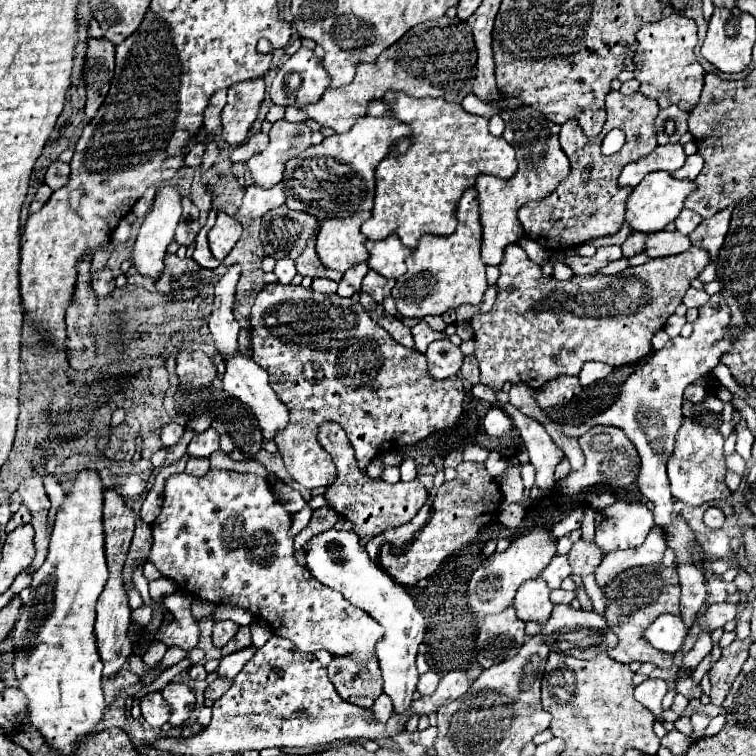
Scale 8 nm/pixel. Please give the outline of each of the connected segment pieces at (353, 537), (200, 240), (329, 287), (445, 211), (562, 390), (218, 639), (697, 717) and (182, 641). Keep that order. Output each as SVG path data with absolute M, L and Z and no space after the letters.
M324 531L304 543L302 549L306 553L306 567L314 579L342 593L354 607L366 611L386 629L386 635L378 643L376 653L384 677L384 693L392 699L394 713L404 713L412 703L412 695L418 683L416 658L426 633L426 621L422 613L416 609L406 589L370 561L366 549L360 547L358 535L354 531Z
M216 207L210 211L210 217L208 217L208 223L202 227L202 231L198 233L198 237L196 237L196 245L194 245L194 261L200 265L200 267L204 267L204 269L216 269L216 267L220 267L222 265L222 261L218 261L218 259L214 259L214 255L212 255L212 251L210 251L210 247L208 247L208 239L206 239L206 235L208 235L208 231L212 229L212 225L214 225L214 219L216 219Z
M314 279L312 289L314 289L314 291L320 291L320 293L336 293L338 283L332 281L332 279Z
M390 91L382 101L390 107L392 117L404 121L414 131L414 143L408 149L408 153L388 155L388 159L384 159L384 163L380 163L376 169L374 209L368 223L362 225L362 233L368 239L380 241L396 233L400 235L400 241L406 247L416 249L422 235L450 235L456 231L456 223L458 223L456 207L458 207L460 195L468 187L474 187L478 175L494 175L500 179L512 179L512 175L516 173L518 161L516 161L514 147L504 137L494 137L488 131L486 117L470 115L460 105L448 103L444 99L432 99L432 97L416 99L416 97L404 95L402 91Z
M558 377L546 383L542 389L536 391L536 401L540 407L556 407L568 403L574 395L582 389L578 377Z
M216 621L212 631L212 641L216 647L224 647L238 631L238 625L234 621Z
M694 713L692 717L692 725L694 725L694 739L702 739L704 735L704 729L708 727L708 723L710 723L710 717L708 715L704 715L704 713Z
M180 611L174 615L174 621L166 627L166 631L158 631L156 639L164 645L176 645L184 651L190 651L198 643L198 625L190 611Z

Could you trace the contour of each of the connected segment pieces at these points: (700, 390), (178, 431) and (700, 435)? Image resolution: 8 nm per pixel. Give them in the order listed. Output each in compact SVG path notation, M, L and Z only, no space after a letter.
M690 385L684 393L688 399L692 399L696 405L700 405L708 397L708 389L704 385Z
M168 423L166 427L162 427L162 443L164 447L172 447L174 443L180 441L180 437L184 435L184 427L178 423Z
M684 419L676 435L674 455L668 461L668 479L672 485L674 499L680 499L692 507L700 507L704 503L724 501L730 497L730 489L724 483L726 465L724 465L722 445L724 437L720 435L720 431L712 427L702 427L696 419Z

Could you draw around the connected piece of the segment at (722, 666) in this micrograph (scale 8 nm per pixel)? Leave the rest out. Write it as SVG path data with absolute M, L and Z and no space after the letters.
M736 639L732 641L728 647L722 649L722 657L712 665L708 677L712 683L712 703L714 705L722 705L722 701L726 699L732 681L736 679L736 675L740 673L746 657L748 657L748 649L750 649L752 641L750 639Z

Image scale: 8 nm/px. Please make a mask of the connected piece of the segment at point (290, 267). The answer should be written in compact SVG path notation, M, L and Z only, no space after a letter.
M282 259L276 263L276 269L274 273L278 275L278 281L280 283L290 283L296 275L296 267L294 267L294 261L292 259Z

